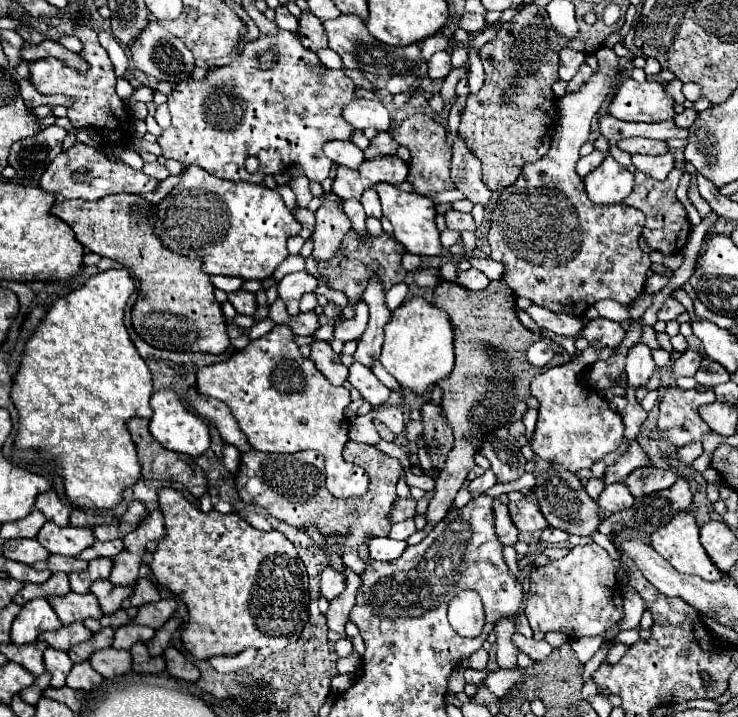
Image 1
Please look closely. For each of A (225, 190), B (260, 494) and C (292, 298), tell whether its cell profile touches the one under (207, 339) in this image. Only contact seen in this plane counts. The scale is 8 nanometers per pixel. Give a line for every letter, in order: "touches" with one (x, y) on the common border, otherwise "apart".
A: touches (178, 252)
B: apart
C: apart

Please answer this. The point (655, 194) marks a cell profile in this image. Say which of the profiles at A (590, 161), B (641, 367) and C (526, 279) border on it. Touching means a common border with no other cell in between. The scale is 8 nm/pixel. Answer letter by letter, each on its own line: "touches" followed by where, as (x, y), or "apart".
A: apart
B: apart
C: touches (640, 211)

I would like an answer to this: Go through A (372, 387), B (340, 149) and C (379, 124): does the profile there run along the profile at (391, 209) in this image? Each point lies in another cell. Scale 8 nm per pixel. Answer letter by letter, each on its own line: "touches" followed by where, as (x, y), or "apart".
A: apart
B: apart
C: apart

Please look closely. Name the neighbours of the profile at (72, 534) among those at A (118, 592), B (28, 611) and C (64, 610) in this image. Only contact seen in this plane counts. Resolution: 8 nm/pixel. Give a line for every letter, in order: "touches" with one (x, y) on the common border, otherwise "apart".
A: apart
B: apart
C: apart

